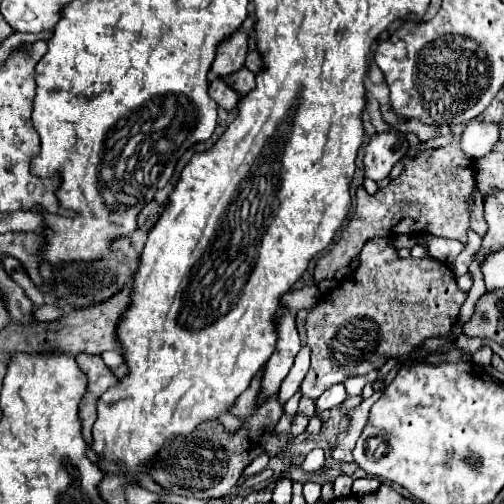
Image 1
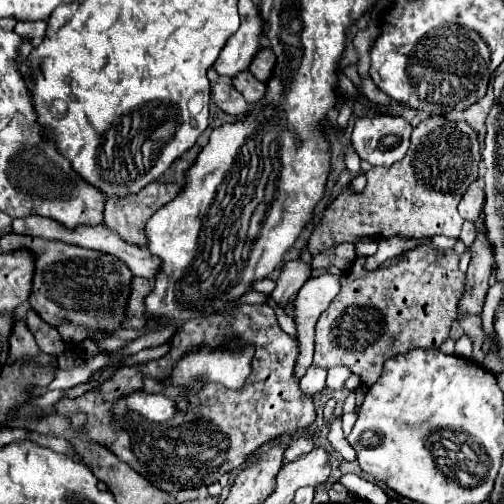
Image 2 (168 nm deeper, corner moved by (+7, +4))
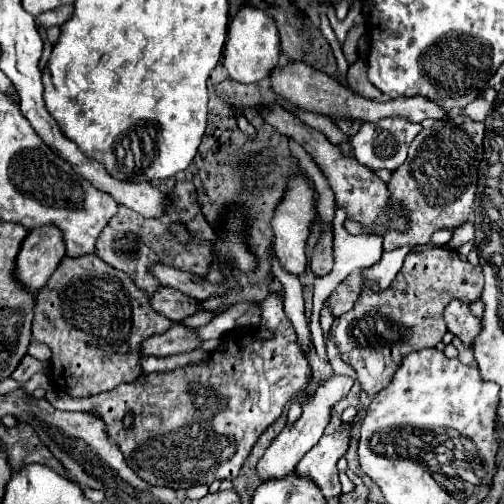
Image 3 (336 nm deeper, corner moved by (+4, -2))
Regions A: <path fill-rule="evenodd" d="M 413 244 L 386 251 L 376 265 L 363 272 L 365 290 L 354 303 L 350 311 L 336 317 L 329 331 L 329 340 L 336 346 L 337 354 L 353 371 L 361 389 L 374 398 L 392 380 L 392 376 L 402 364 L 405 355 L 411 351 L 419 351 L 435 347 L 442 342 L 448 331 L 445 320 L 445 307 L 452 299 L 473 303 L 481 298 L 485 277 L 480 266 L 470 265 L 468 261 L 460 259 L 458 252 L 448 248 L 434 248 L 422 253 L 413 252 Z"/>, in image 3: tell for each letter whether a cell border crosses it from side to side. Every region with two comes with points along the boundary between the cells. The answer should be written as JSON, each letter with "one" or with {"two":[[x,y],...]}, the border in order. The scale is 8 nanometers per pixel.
{"A":{"two":[[412,252],[404,259],[395,277],[385,288],[365,288]]}}

